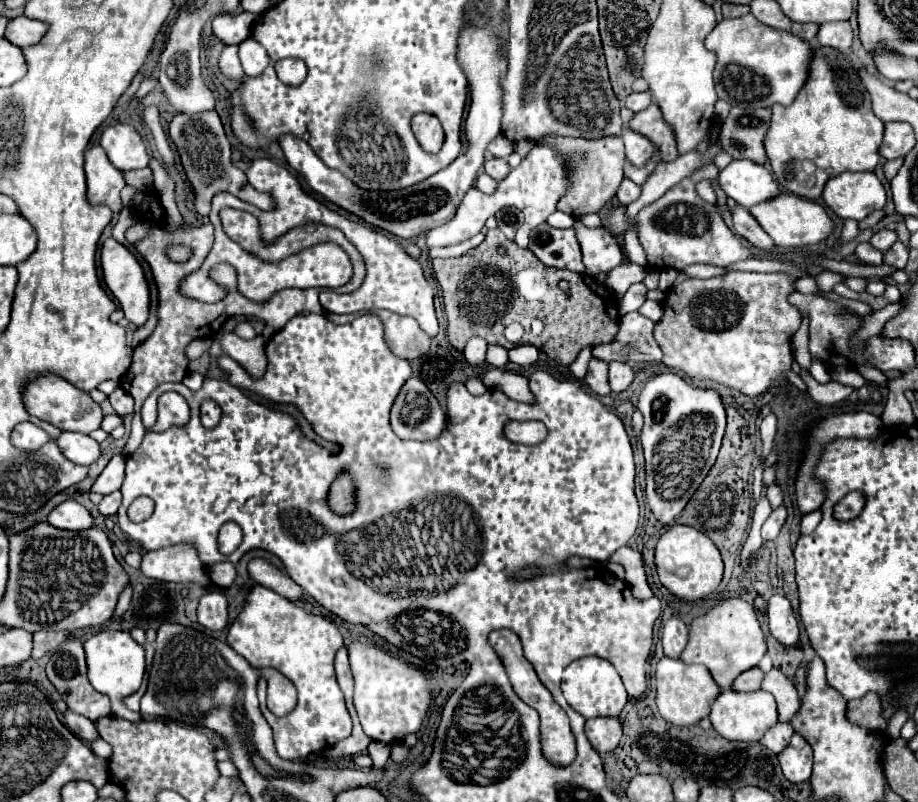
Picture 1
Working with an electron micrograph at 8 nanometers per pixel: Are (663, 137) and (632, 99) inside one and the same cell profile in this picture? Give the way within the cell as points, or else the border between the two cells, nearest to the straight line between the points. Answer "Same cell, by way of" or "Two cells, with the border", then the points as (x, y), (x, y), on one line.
Two cells, with the border (634, 113), (646, 110), (652, 103)

